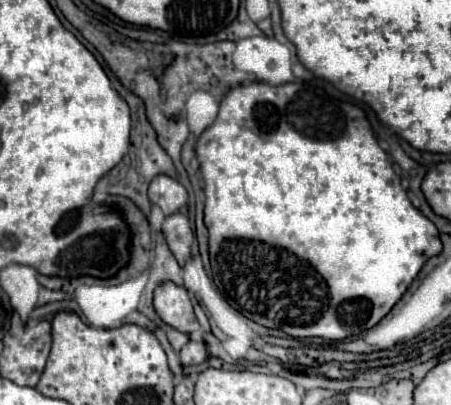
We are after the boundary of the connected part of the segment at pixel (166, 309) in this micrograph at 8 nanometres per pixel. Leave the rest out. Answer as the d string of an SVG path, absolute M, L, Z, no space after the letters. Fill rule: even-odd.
M163 283L163 287L155 289L153 303L155 303L159 317L167 325L179 331L185 331L185 333L199 329L197 317L193 313L193 303L185 287L179 287L175 283Z

